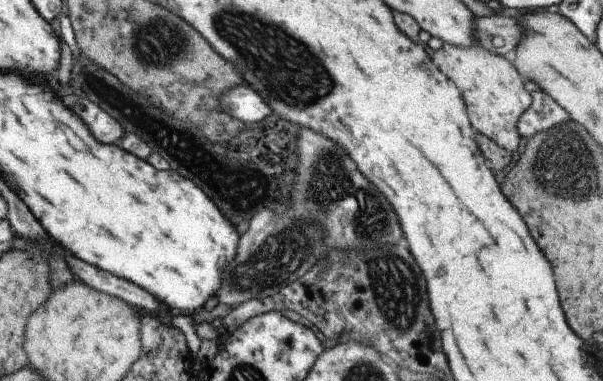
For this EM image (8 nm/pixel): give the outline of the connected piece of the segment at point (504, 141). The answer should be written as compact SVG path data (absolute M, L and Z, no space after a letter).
M444 43L435 50L433 63L459 88L473 129L487 135L507 151L517 150L522 142L517 131L518 121L531 105L532 95L527 91L512 57L491 53L479 45L463 47Z

